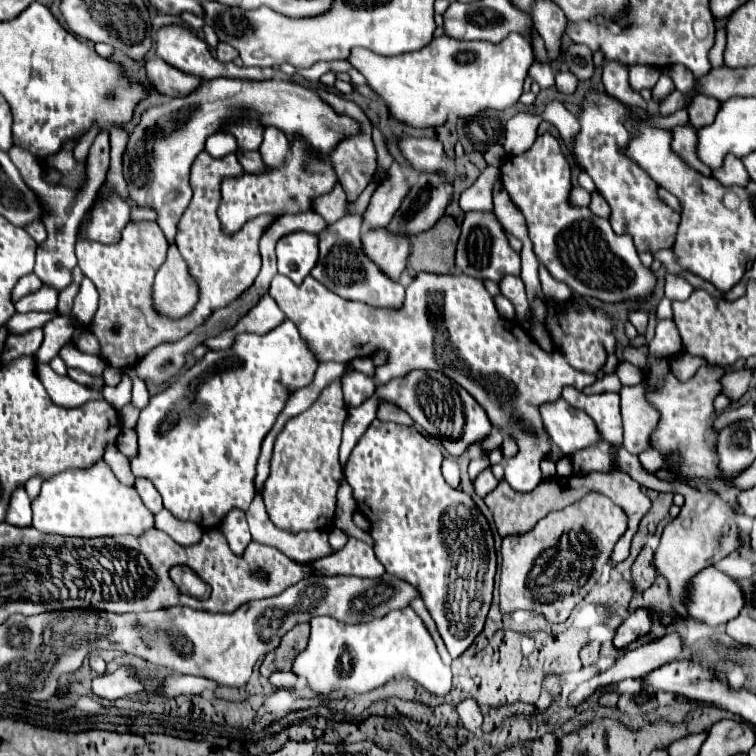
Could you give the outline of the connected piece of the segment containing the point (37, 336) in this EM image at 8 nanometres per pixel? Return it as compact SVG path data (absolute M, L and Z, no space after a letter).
M42 328L30 330L28 334L20 334L20 336L8 336L6 350L4 350L2 358L8 360L8 358L16 358L16 356L34 356L43 339L44 332Z

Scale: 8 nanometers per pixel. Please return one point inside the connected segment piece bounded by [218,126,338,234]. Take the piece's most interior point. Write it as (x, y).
(297, 176)

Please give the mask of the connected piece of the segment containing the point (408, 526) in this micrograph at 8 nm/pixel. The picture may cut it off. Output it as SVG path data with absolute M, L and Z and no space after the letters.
M376 418L348 456L344 474L346 482L354 490L358 510L370 522L370 534L376 540L374 552L378 560L384 564L386 572L408 580L420 590L448 652L452 658L458 658L484 628L494 592L496 550L490 526L478 512L474 500L462 490L446 484L440 470L442 460L442 450L430 436L420 434L416 428L380 422Z

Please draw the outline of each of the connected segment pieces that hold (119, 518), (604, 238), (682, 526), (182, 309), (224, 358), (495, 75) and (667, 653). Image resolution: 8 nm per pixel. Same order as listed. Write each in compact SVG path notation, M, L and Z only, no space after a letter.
M98 460L90 468L70 468L42 482L40 494L32 500L32 524L44 534L60 536L142 536L154 528L154 514L144 506L134 486L122 484L106 460Z
M540 134L530 150L508 156L500 166L500 182L502 188L508 192L514 206L522 212L526 218L528 238L532 240L534 254L538 260L548 268L548 272L568 284L568 288L580 296L586 298L598 298L602 302L620 302L620 300L640 300L654 288L654 274L640 262L638 252L632 244L632 238L628 234L616 234L608 220L596 216L590 212L590 208L580 208L570 202L570 190L572 190L572 170L570 164L562 152L560 142L550 134Z
M620 448L616 458L618 458L618 466L624 472L628 472L640 485L659 492L670 491L684 496L684 506L680 508L680 514L670 524L666 524L660 546L654 554L654 568L668 580L670 594L674 598L678 598L678 610L684 610L684 604L688 600L690 580L700 570L704 570L708 564L720 562L724 556L732 554L734 550L738 550L742 546L740 530L734 520L736 504L722 500L720 494L716 494L714 490L700 490L700 488L694 488L680 480L671 482L659 480L654 473L644 470L642 464L638 462L638 458L634 454L630 454L626 448Z
M170 244L166 262L162 264L160 272L156 272L152 298L154 309L172 319L185 316L198 301L198 287L192 284L186 262L174 244Z
M284 320L262 336L238 334L228 350L206 352L202 360L188 368L164 392L152 396L140 412L136 424L138 456L130 462L134 476L150 478L162 494L164 506L180 520L190 520L200 526L214 522L214 526L220 526L228 510L246 510L252 502L260 444L282 412L290 392L308 386L316 368L316 358L308 352L308 346L290 320Z
M512 32L498 44L440 36L414 52L386 58L370 50L352 50L348 60L366 76L370 88L388 104L394 118L414 128L428 128L444 124L450 114L468 118L480 110L506 110L514 106L522 96L522 84L534 54L530 40Z
M668 634L664 638L654 638L646 644L642 644L636 650L626 652L612 668L608 668L606 672L590 678L588 682L582 682L570 698L574 698L574 706L580 704L582 700L586 700L594 688L598 686L606 686L610 682L620 682L620 680L628 680L628 678L642 678L646 674L650 674L652 670L670 664L672 660L678 660L684 652L684 644L680 634Z

